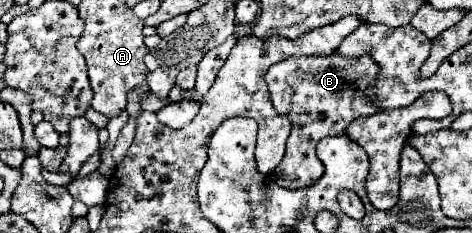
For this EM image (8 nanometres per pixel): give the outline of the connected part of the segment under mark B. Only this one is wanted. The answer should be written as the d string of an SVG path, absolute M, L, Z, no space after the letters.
M338 51L332 57L288 57L268 71L268 89L278 113L292 121L292 133L286 143L286 155L274 169L272 181L284 189L306 189L322 177L322 163L316 157L316 145L326 135L342 135L344 127L358 117L378 111L372 83L380 67L364 55L356 61L344 59Z

